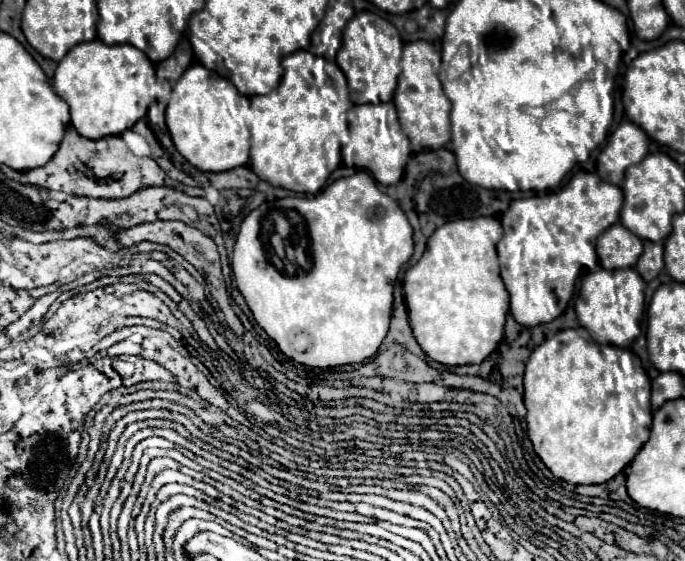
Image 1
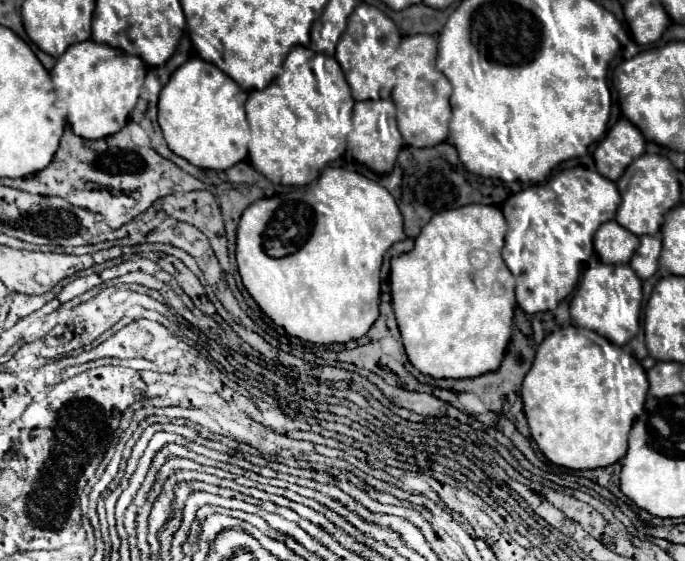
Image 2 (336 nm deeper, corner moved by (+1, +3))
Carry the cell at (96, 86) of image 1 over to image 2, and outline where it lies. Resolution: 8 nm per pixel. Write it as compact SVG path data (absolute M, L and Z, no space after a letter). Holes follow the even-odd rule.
M94 40L72 44L52 68L52 82L58 98L66 102L68 122L80 138L98 140L116 134L134 110L144 78L146 64L124 50L112 48L108 44L96 44Z

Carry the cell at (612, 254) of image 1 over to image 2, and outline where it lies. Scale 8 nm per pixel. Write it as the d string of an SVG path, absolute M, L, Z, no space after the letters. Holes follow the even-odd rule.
M606 222L598 228L593 240L595 252L604 264L628 264L640 240L636 234L620 228L620 224Z

